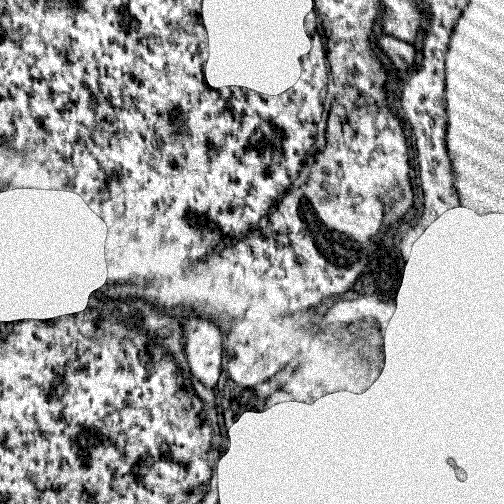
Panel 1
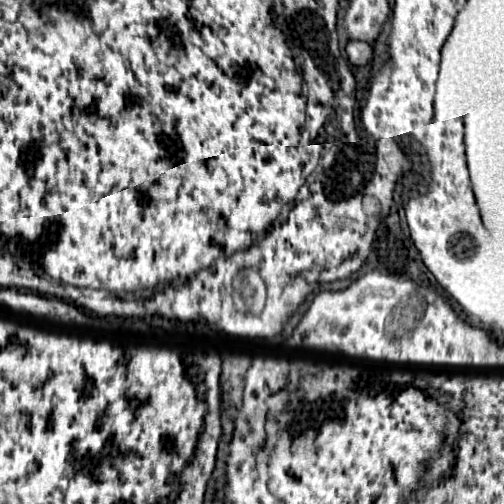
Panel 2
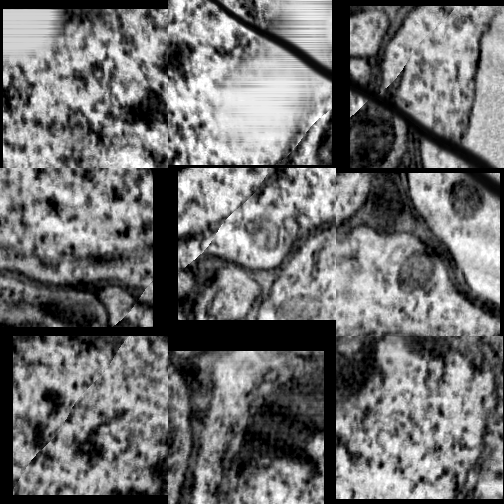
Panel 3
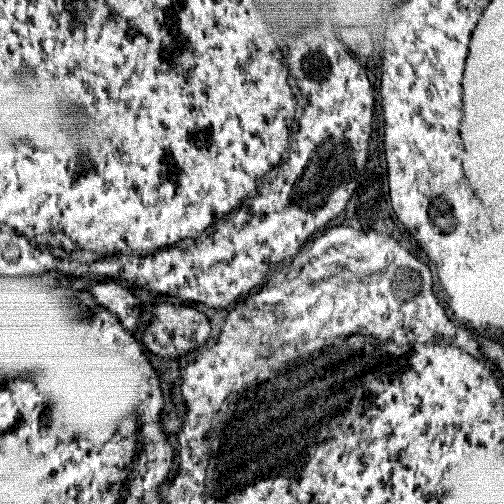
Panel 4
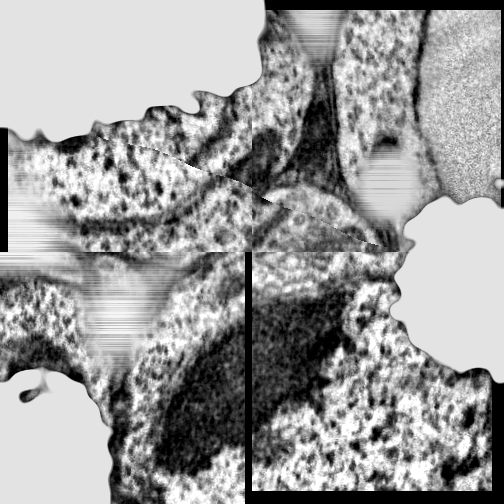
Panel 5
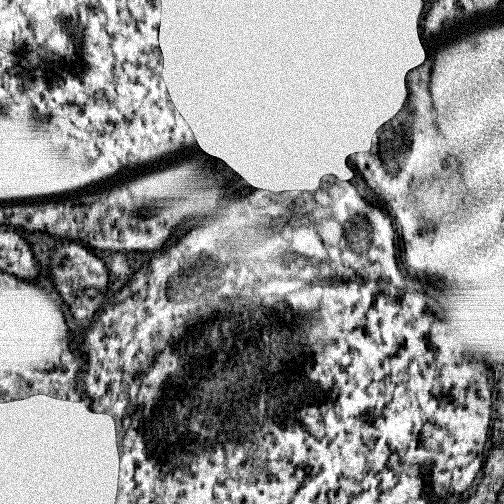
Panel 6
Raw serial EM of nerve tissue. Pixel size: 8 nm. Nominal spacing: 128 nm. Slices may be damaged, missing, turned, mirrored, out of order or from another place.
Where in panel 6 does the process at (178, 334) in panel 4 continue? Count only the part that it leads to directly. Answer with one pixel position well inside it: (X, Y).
(82, 280)

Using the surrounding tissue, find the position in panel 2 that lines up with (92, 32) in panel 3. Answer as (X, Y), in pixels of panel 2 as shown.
(77, 35)

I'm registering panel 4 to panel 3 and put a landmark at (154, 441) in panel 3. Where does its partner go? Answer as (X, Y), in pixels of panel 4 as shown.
(126, 471)

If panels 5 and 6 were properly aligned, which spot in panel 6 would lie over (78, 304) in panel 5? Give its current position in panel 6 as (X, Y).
(59, 303)

